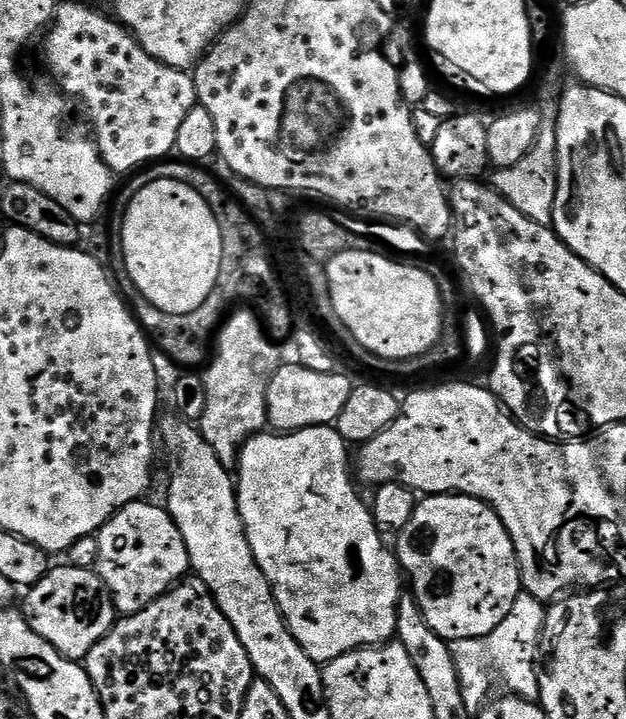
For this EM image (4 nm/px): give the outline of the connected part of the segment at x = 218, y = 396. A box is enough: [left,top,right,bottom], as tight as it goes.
[198,310,282,465]

